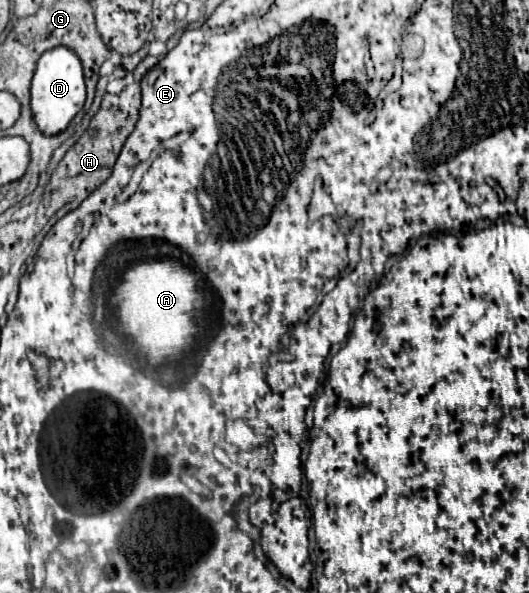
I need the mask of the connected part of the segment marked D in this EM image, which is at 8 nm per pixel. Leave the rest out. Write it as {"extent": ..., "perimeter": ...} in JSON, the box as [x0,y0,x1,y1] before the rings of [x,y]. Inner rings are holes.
{"extent":[31,45,85,135],"perimeter":[[[63,45],[45,51],[37,61],[37,71],[33,75],[33,85],[31,85],[31,111],[37,127],[45,135],[61,133],[63,129],[67,129],[71,119],[83,109],[83,103],[85,103],[83,65],[75,55],[75,51]]]}

